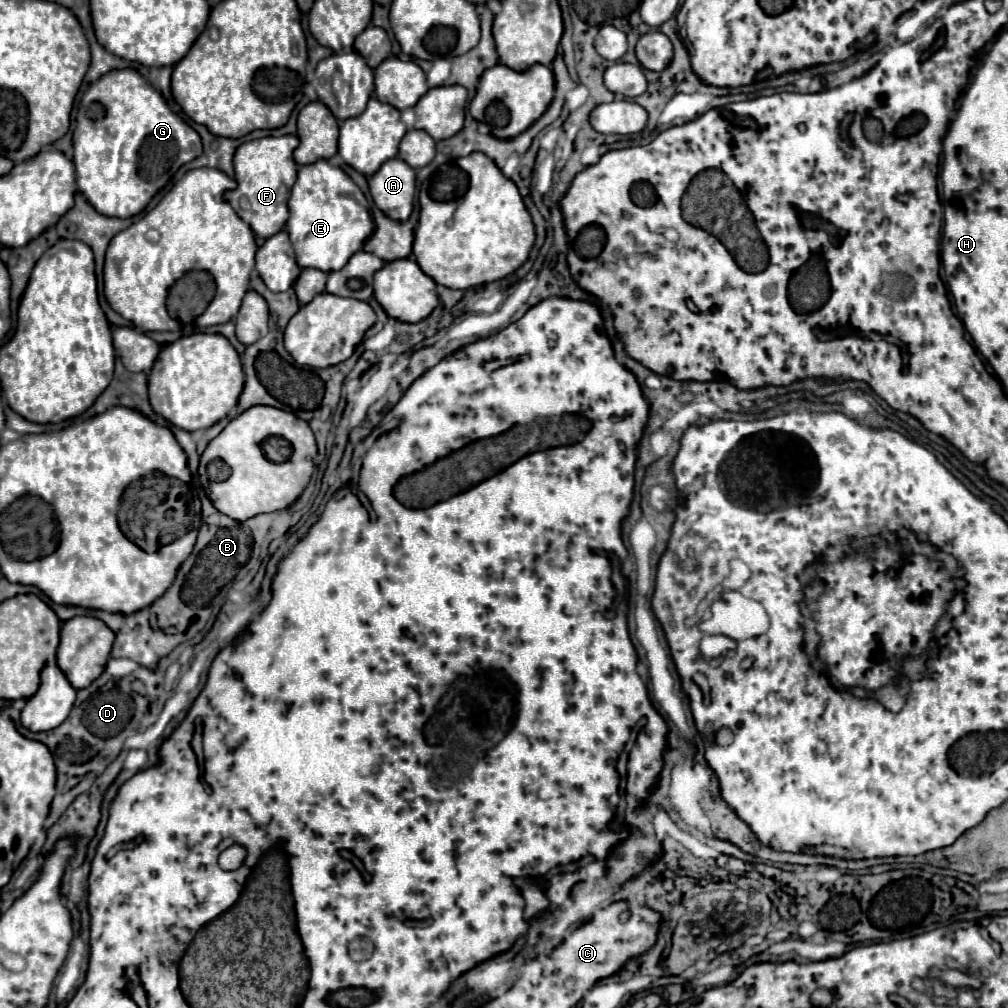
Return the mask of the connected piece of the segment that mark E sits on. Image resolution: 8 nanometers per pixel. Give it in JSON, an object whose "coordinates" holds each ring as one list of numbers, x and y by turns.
{"coordinates":[[324,159,298,169,288,209,290,219,286,223,286,231,296,251,296,263,302,269,314,267,324,273,338,271,356,251,364,247,374,231,374,221,368,211,370,205,362,189,340,167,330,165]]}

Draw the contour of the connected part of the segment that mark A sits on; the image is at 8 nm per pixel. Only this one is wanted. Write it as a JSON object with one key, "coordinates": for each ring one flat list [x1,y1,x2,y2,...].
{"coordinates":[[388,159,370,179,370,195,380,211,396,221,406,221,412,213,416,171,402,159]]}

